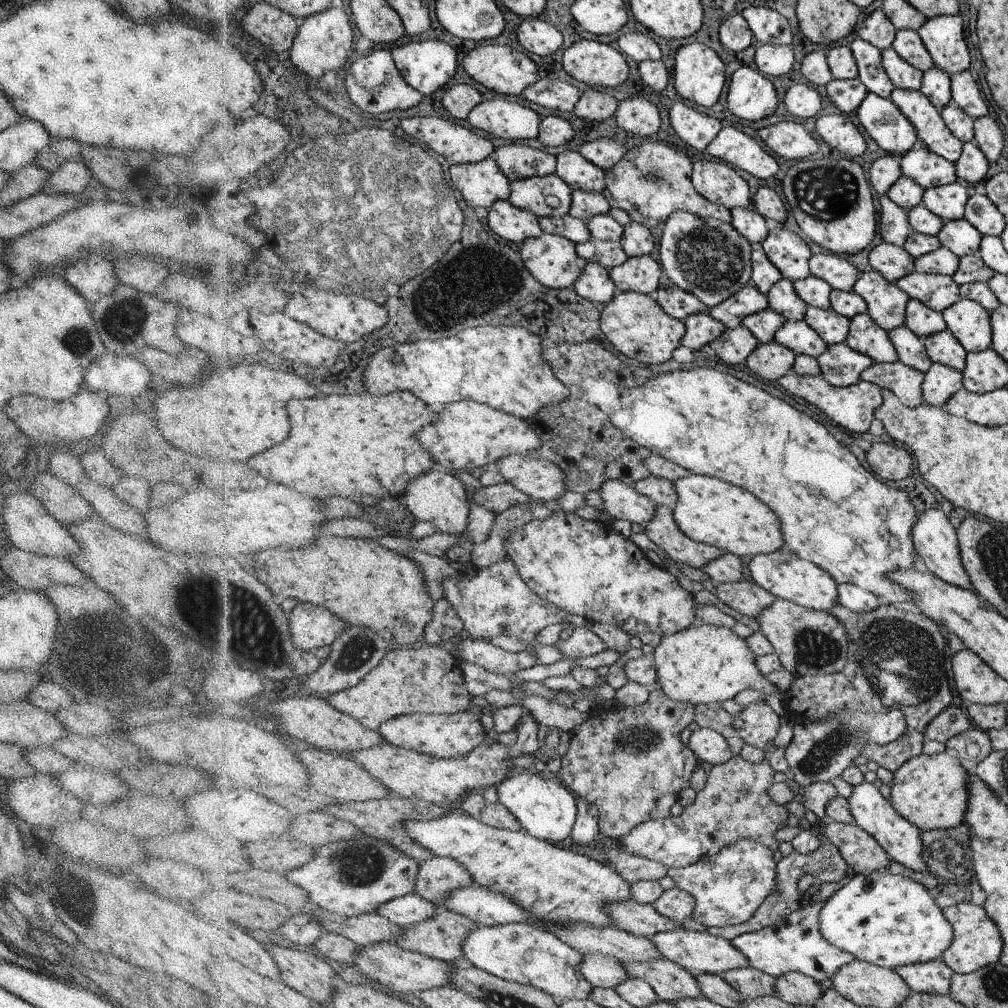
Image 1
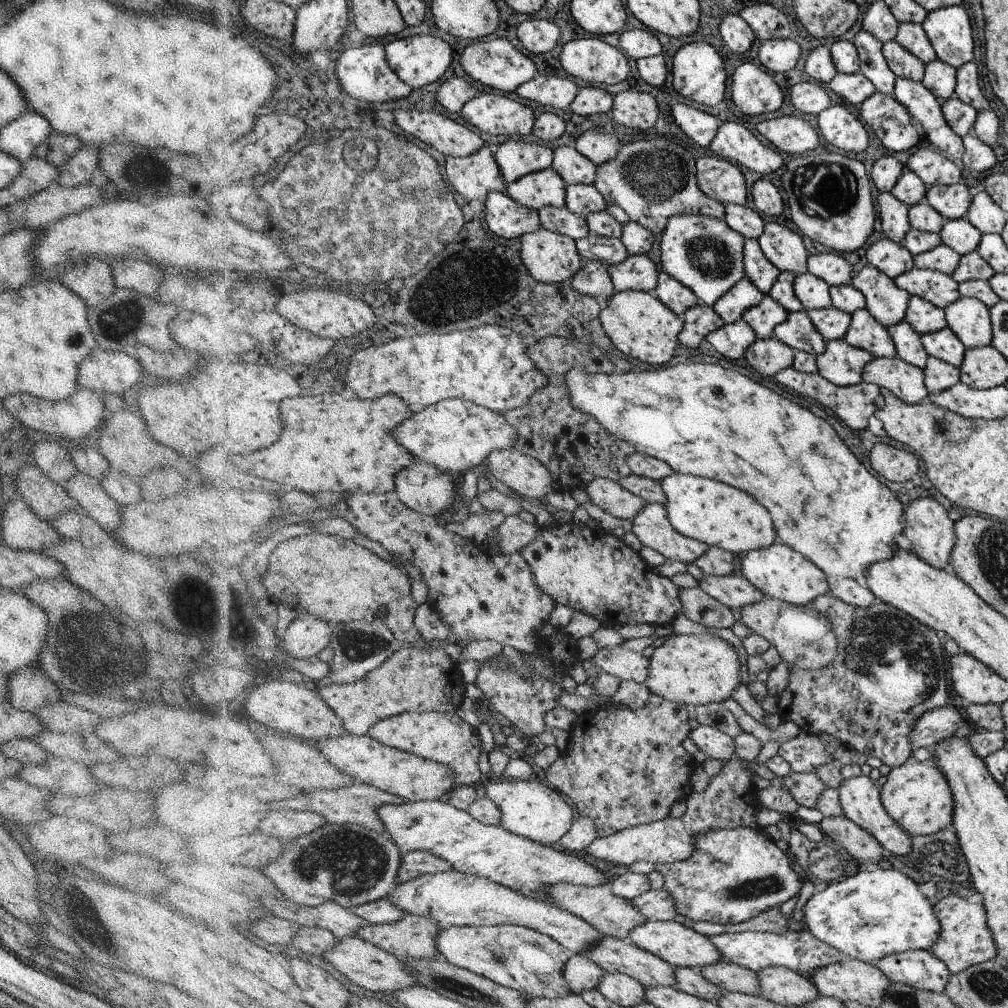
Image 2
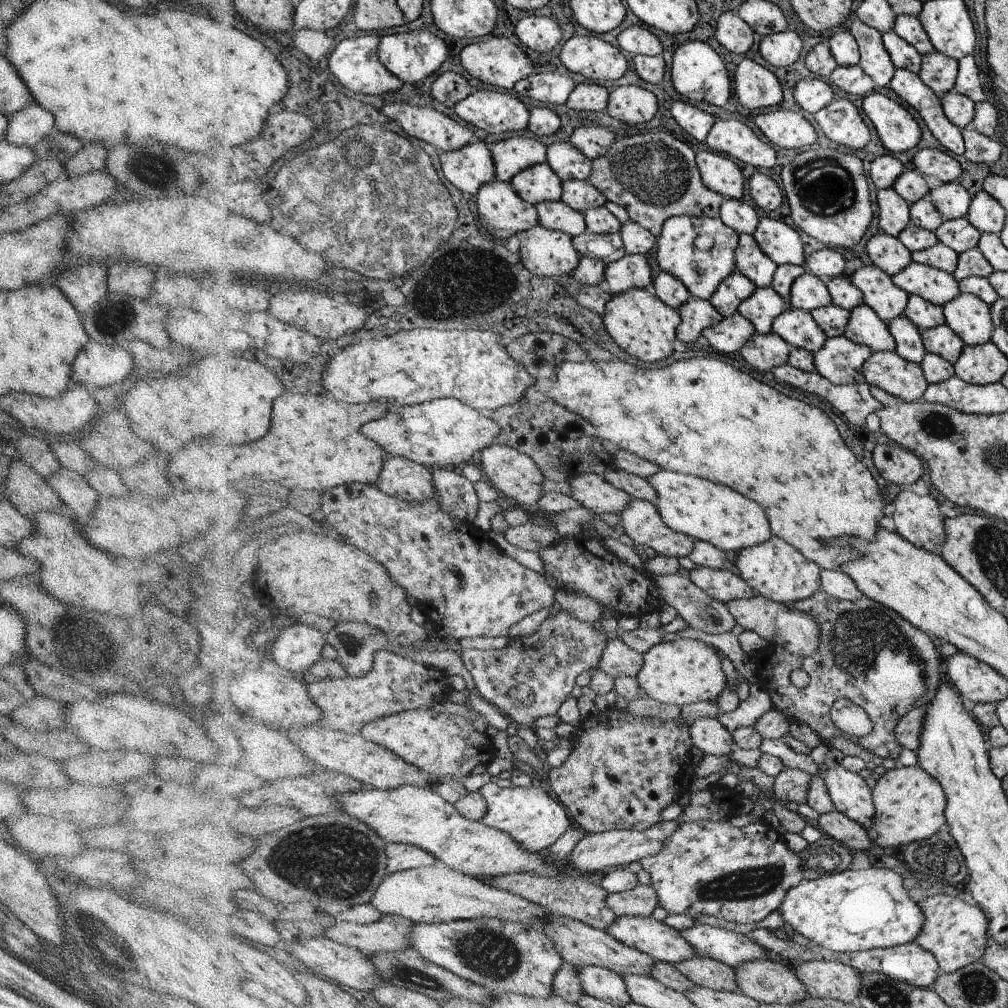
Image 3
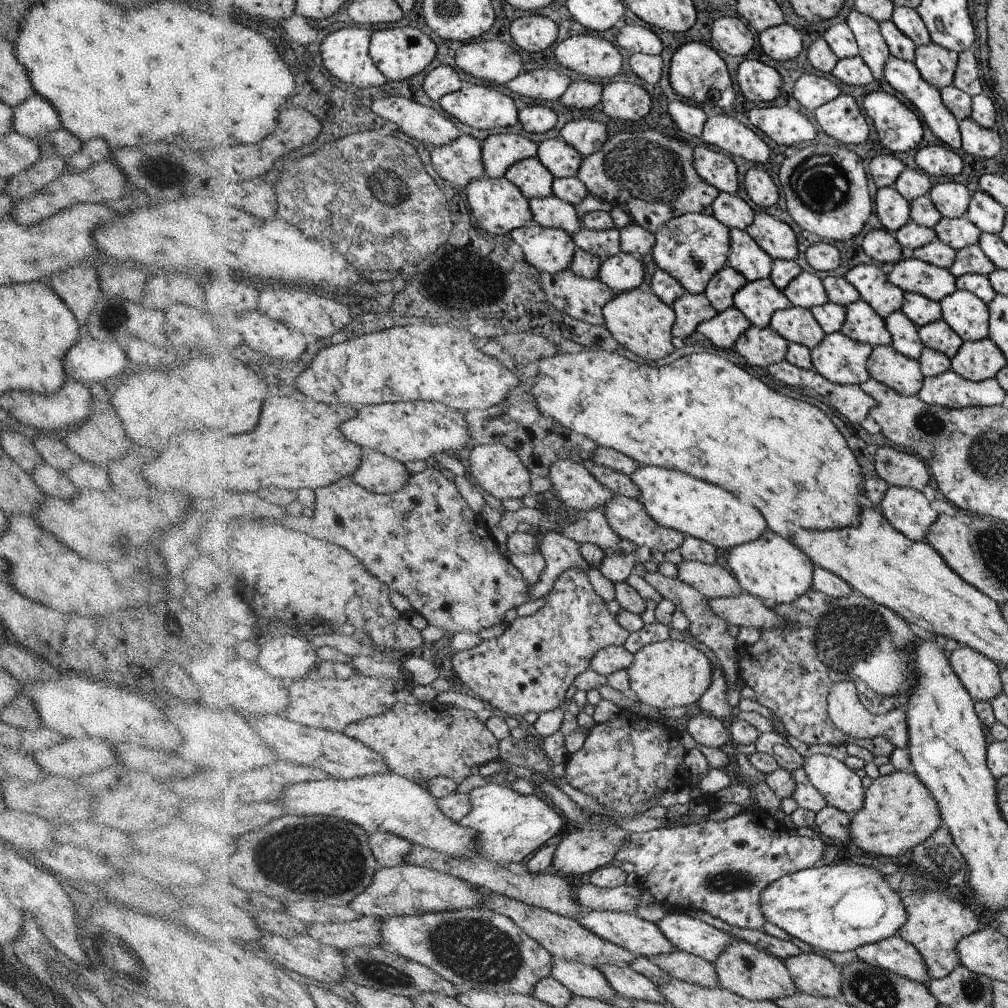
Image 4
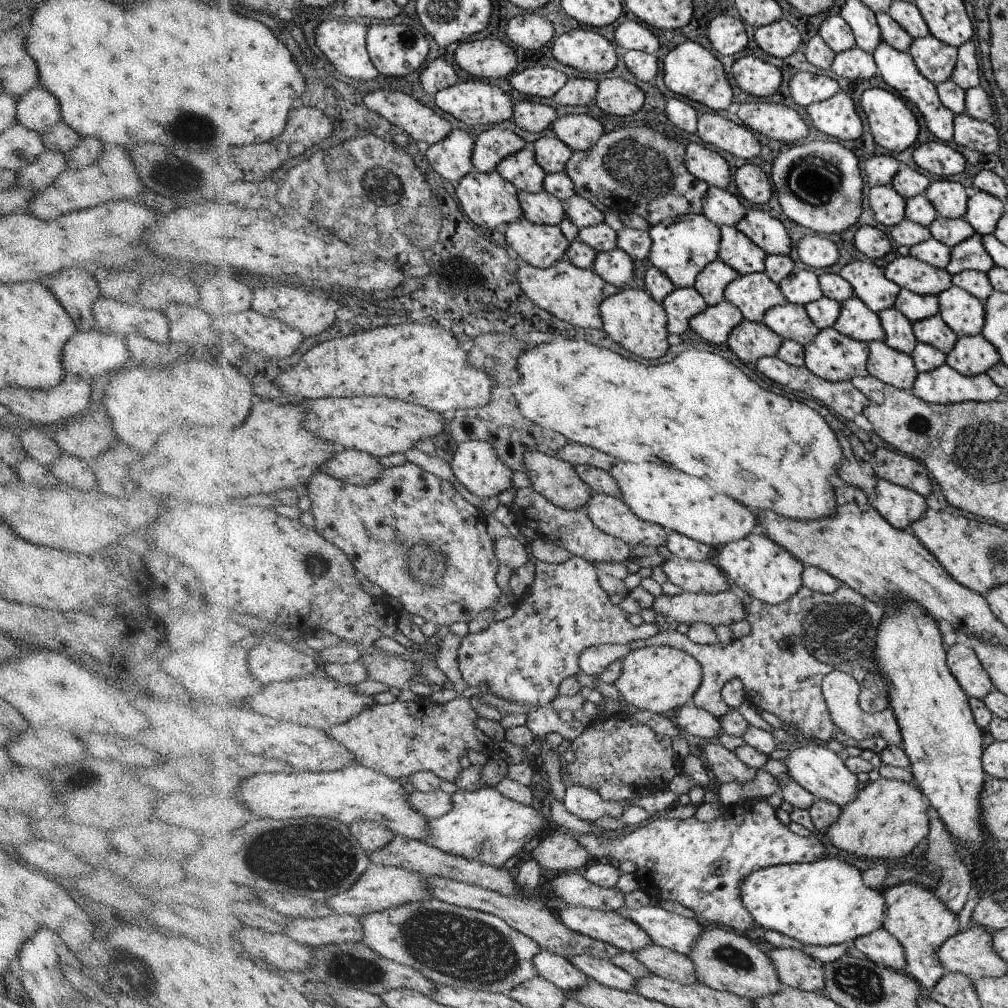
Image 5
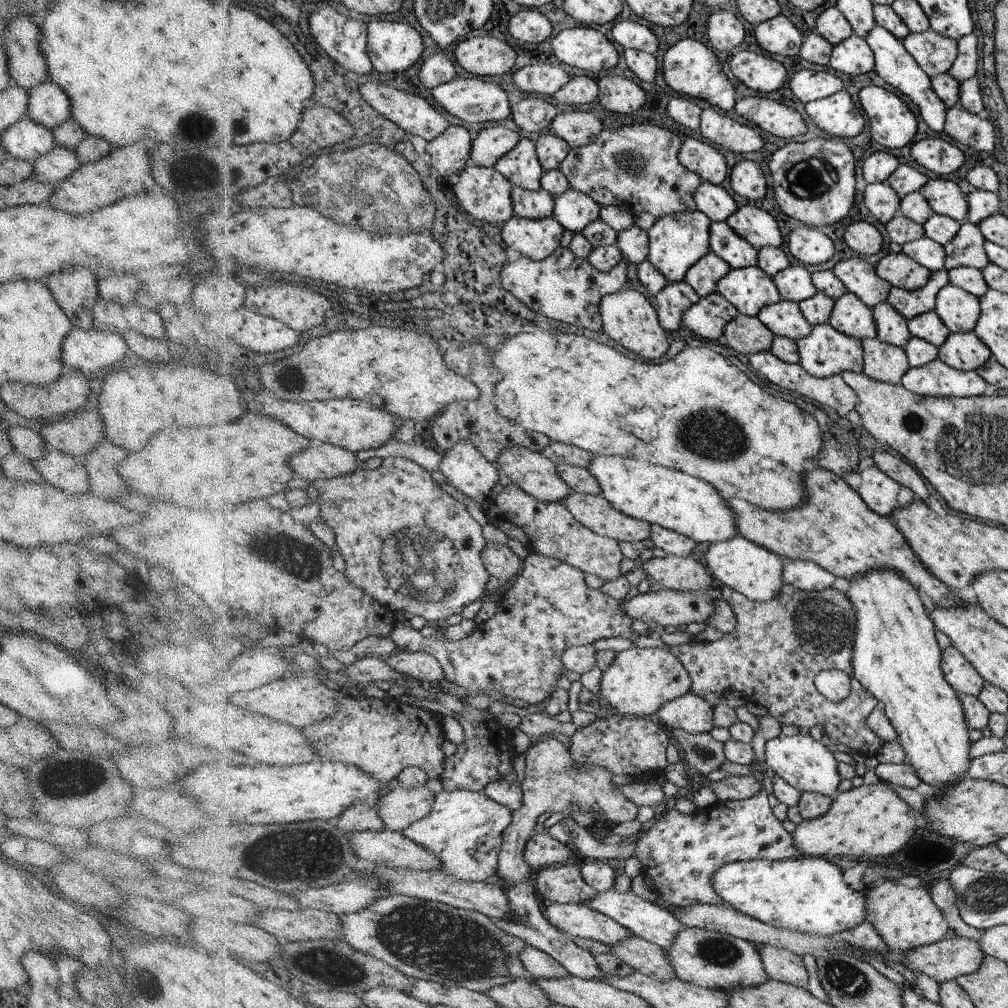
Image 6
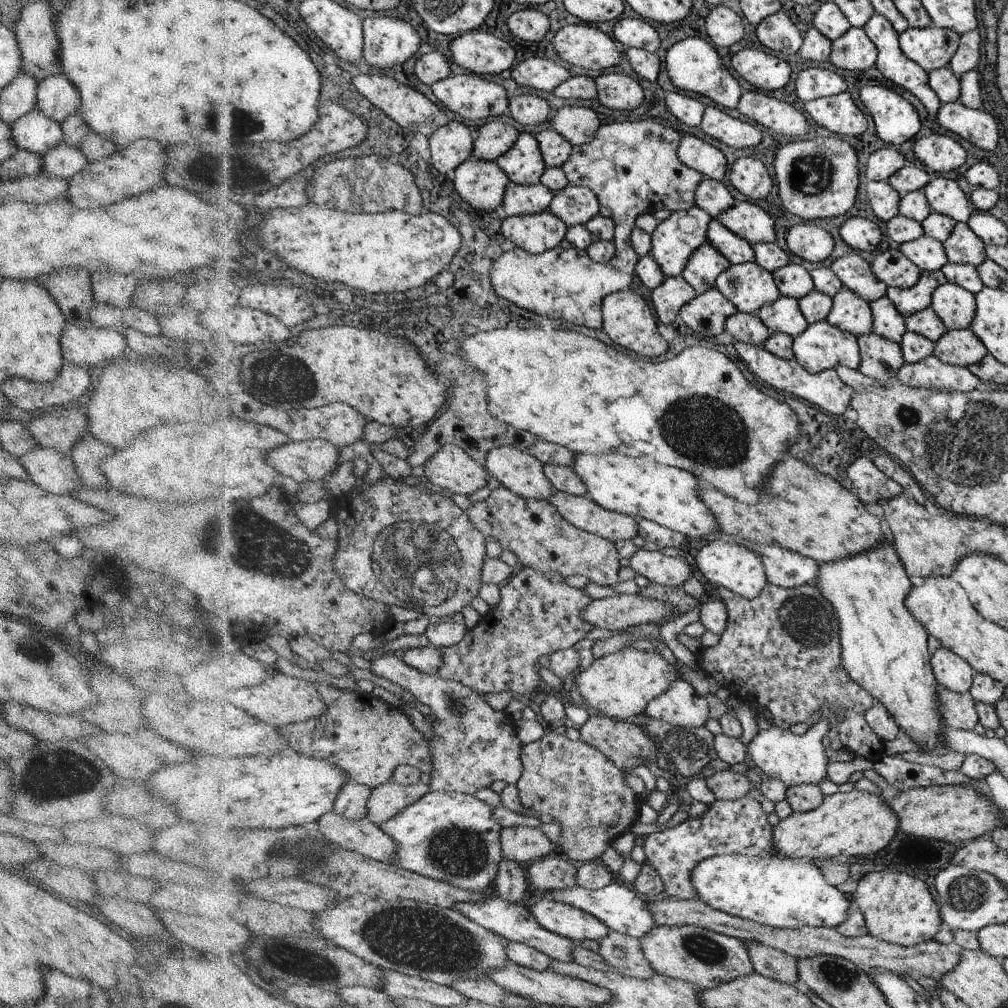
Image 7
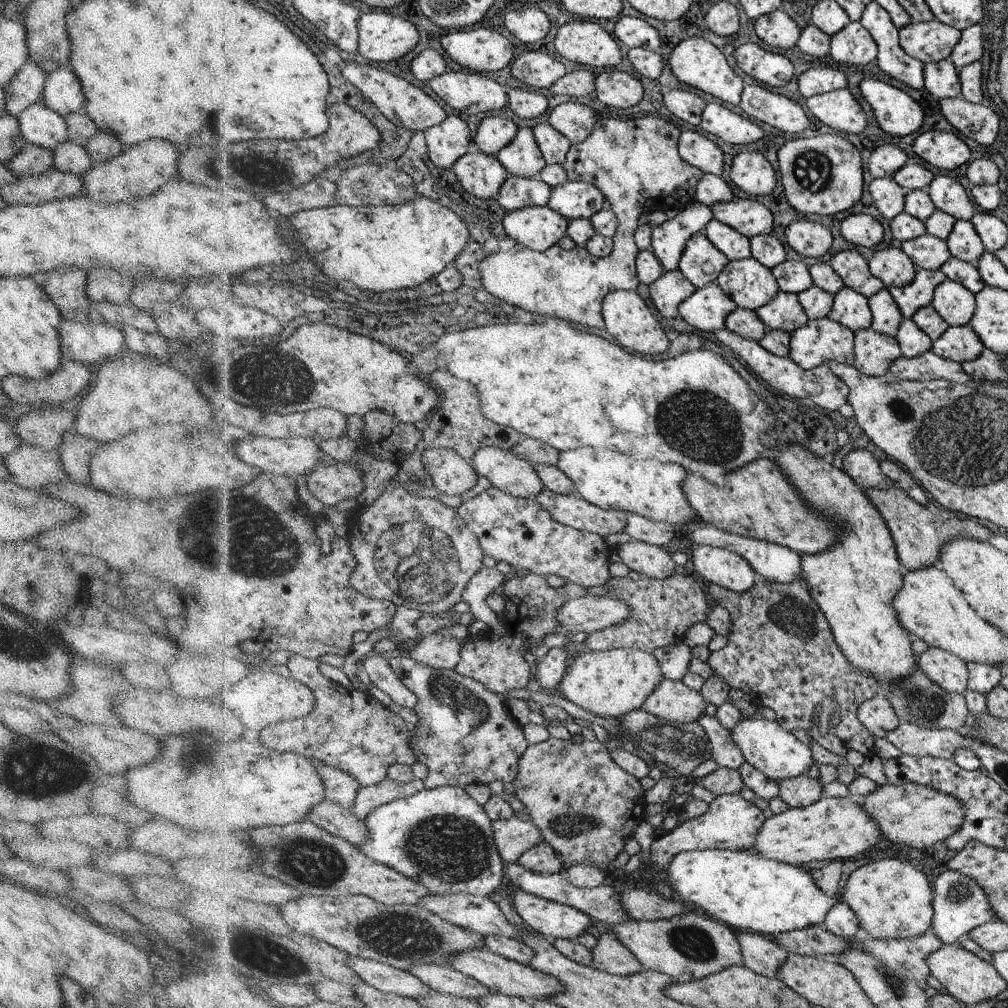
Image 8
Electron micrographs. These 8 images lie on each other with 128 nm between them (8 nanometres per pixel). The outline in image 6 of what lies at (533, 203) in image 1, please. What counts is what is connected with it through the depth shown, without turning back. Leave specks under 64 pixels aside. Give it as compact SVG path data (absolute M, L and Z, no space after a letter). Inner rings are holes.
M527 138L518 147L507 152L494 168L499 169L514 188L535 191L542 186L545 170L539 161L538 146Z

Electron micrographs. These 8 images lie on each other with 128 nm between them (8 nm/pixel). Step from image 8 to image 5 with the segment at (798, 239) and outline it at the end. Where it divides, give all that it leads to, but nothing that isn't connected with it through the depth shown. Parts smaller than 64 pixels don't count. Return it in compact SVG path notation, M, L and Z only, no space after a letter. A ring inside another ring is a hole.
M824 235L802 236L796 246L798 258L812 268L828 268L838 260L838 248Z

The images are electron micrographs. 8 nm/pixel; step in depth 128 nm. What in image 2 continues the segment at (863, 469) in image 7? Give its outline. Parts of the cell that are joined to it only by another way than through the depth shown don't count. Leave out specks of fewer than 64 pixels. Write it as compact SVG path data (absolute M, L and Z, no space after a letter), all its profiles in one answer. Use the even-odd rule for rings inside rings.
M916 494L914 502L908 503L906 510L906 526L903 535L912 542L913 552L924 558L933 568L950 570L950 560L957 536L954 536L955 525L942 504L938 504L934 498Z

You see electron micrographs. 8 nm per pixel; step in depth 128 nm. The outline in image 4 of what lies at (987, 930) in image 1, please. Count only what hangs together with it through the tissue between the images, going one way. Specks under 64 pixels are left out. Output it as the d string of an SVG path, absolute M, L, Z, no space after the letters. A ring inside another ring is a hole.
M918 890L909 894L903 894L904 905L911 916L907 924L898 931L898 935L906 942L914 945L920 952L930 979L940 979L948 976L959 966L959 944L967 936L974 935L983 920L970 909L964 907L960 900L952 900L938 892Z

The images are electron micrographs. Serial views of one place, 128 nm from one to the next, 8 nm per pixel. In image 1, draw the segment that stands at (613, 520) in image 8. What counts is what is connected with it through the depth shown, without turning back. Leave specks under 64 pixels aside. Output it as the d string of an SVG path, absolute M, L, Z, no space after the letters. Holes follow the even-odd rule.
M658 506L654 519L644 527L648 538L677 564L702 570L724 554L723 550L688 538L675 521L674 510L666 506Z

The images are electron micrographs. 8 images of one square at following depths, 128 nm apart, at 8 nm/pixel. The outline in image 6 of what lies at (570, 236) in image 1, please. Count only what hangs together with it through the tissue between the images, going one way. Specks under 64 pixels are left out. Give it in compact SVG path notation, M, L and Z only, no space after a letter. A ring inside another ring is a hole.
M542 186L535 191L515 187L511 198L517 217L538 220L553 216L555 197Z

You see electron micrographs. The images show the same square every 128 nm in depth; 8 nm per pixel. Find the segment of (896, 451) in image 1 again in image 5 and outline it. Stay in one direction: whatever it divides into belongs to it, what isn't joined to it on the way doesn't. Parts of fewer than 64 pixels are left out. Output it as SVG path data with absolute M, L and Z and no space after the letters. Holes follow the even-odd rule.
M878 448L872 454L876 460L873 470L879 479L915 490L924 497L932 493L928 469L920 461L886 448Z

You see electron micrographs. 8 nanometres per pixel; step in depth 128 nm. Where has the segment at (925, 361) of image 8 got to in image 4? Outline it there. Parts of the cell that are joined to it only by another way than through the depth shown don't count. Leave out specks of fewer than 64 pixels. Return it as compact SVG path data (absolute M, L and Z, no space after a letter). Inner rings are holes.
M950 370L940 376L924 377L923 388L918 396L931 405L961 409L1000 406L1006 393L995 378L969 381Z

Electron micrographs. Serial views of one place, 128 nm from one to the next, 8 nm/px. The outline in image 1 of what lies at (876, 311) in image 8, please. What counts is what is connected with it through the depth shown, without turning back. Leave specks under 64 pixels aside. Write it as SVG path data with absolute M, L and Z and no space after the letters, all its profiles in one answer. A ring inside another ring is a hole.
M905 325L890 332L892 345L898 354L898 361L919 372L926 373L933 363L926 353L922 338L916 336Z

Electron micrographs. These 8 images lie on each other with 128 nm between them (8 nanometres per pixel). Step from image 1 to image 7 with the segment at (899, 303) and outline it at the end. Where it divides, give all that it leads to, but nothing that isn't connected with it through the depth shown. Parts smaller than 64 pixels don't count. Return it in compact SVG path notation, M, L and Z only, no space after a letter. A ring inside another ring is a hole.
M846 254L831 264L832 272L842 281L844 288L859 294L865 301L882 299L887 284L870 270L870 264L858 254Z

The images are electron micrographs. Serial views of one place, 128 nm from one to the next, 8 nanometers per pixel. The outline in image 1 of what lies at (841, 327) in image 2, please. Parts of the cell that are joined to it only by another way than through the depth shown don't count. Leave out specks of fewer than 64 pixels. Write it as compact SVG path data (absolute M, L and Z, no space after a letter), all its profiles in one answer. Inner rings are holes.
M807 306L807 315L803 319L827 346L845 343L849 334L851 320L837 314L833 309L820 309Z

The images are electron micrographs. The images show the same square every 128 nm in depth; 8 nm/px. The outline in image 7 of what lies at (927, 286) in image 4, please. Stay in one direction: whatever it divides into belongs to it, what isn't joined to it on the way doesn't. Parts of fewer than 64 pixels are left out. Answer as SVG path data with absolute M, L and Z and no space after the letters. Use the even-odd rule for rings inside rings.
M888 248L879 253L872 262L872 268L888 287L907 289L914 287L922 278L922 271L900 249Z

